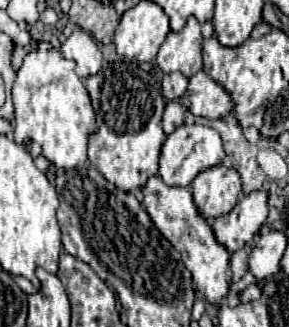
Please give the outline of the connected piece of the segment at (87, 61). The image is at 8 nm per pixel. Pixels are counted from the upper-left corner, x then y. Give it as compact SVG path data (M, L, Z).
M76 29L62 45L60 45L60 55L64 59L76 61L76 73L84 81L90 75L100 73L104 69L104 59L102 51L98 49L96 41L82 29Z

